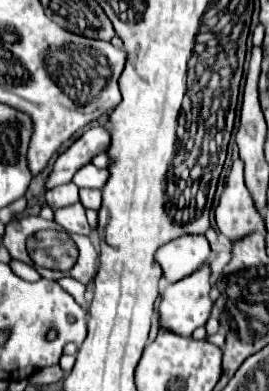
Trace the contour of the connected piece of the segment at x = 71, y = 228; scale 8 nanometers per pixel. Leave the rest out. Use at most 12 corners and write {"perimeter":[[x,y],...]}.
{"perimeter":[[81,202],[55,210],[55,222],[69,234],[89,234]]}

